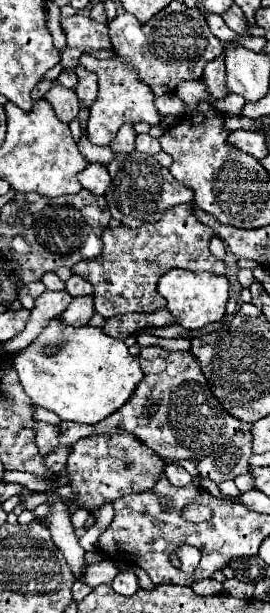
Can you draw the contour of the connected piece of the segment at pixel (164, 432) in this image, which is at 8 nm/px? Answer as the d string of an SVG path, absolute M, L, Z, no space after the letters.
M149 345L139 349L139 363L145 371L143 383L139 383L139 387L135 387L135 395L131 395L131 399L115 411L115 415L103 419L103 423L83 425L63 421L59 425L51 425L37 421L35 443L39 447L39 455L47 457L57 447L71 449L79 439L93 433L131 433L165 461L191 459L197 463L199 459L211 455L211 451L217 451L217 447L207 441L223 441L243 429L239 419L223 411L223 405L211 393L199 361L191 355L191 351L167 351L159 345Z

